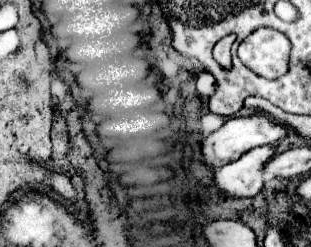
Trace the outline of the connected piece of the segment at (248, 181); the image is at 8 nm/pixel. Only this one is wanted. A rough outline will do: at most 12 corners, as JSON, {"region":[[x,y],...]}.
{"region":[[260,146],[214,170],[218,190],[256,196],[276,150]]}

